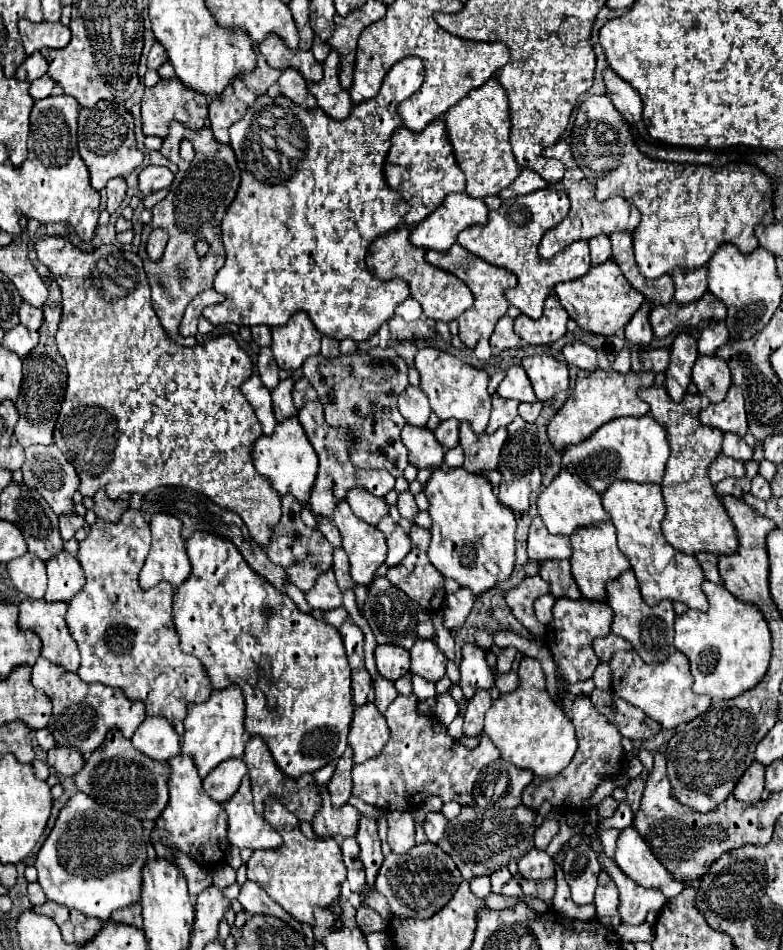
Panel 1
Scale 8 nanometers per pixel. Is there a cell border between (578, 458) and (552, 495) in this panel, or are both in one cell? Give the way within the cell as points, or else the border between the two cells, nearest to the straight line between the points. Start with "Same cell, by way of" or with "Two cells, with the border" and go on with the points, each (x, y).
Two cells, with the border (562, 469), (573, 467), (575, 469), (575, 472), (581, 477), (581, 480), (584, 480), (591, 488), (593, 488), (593, 490), (596, 490), (601, 495)

